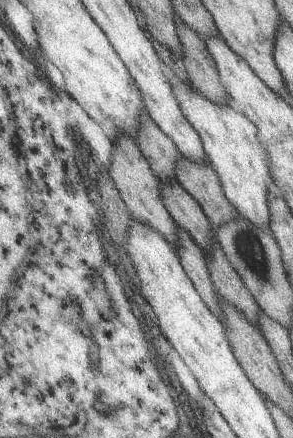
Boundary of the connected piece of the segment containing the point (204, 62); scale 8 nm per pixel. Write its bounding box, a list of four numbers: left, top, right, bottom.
[176,18,229,102]

